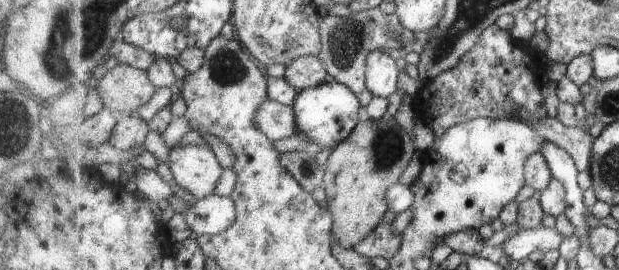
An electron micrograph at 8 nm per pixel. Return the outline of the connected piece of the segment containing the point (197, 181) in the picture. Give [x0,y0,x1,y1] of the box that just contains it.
[167,143,224,200]

